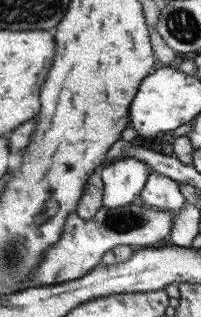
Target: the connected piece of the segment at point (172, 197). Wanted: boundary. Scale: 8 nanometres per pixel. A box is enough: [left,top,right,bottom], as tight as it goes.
[140,172,182,210]

